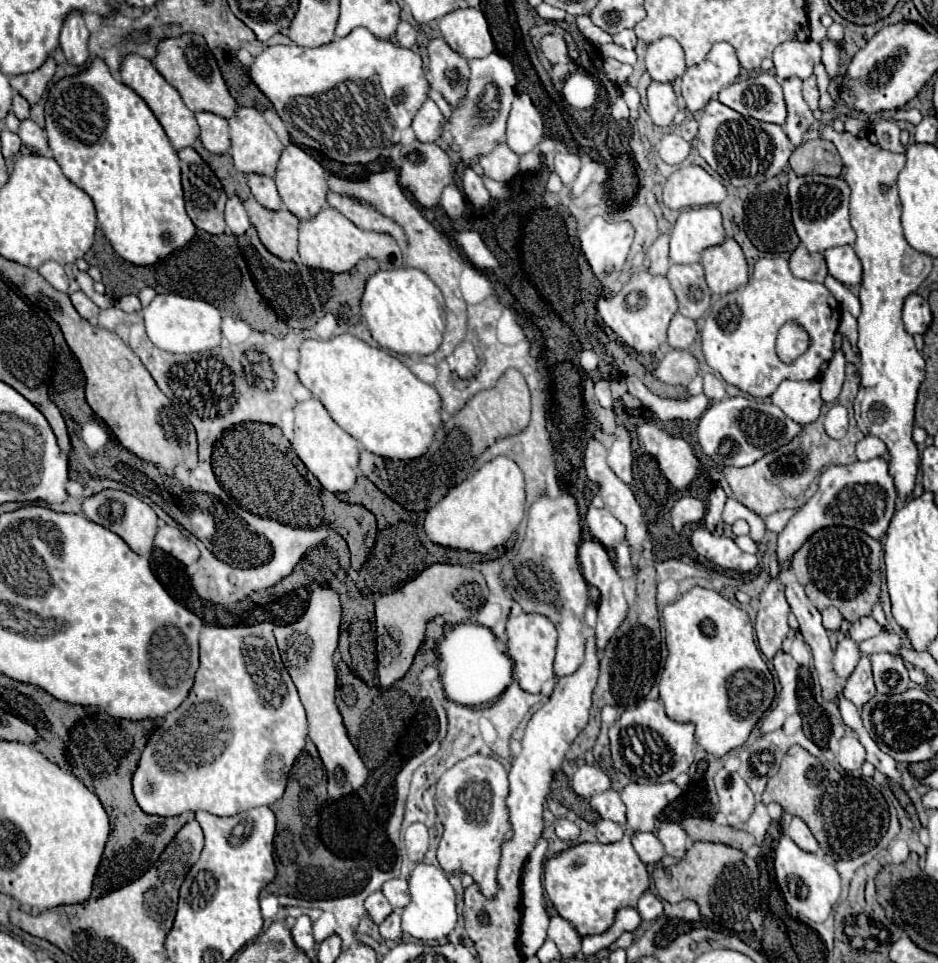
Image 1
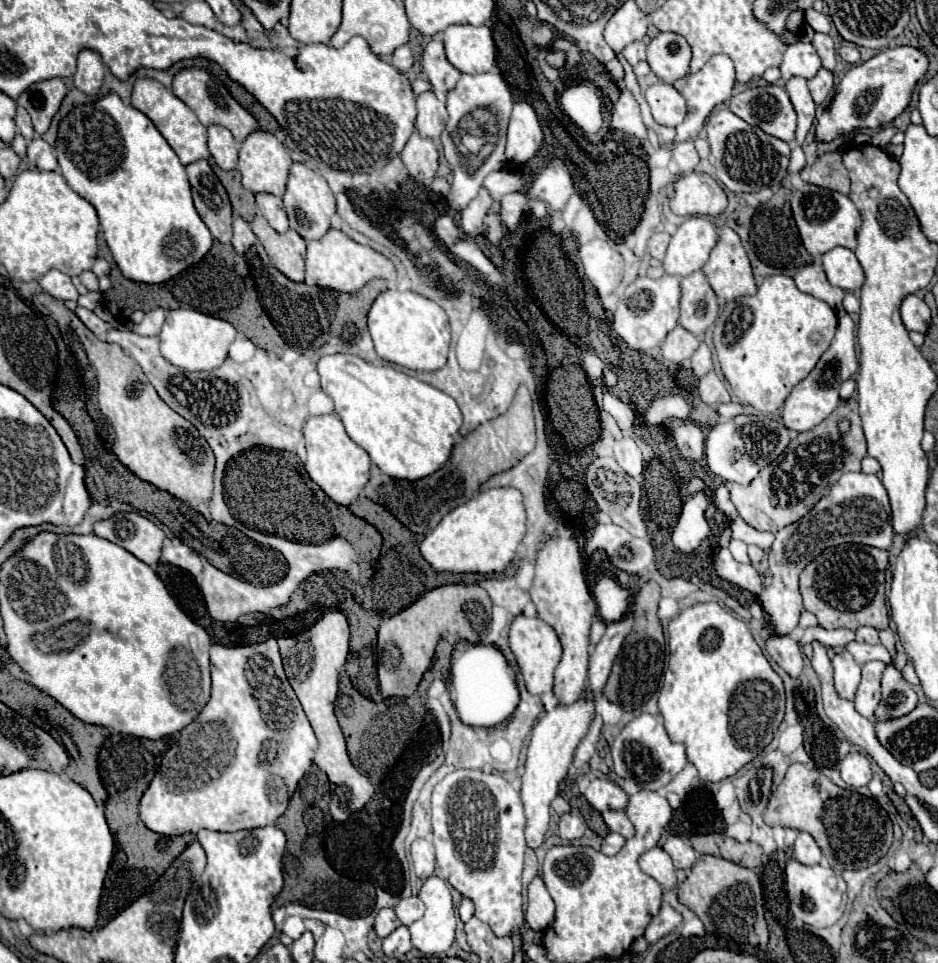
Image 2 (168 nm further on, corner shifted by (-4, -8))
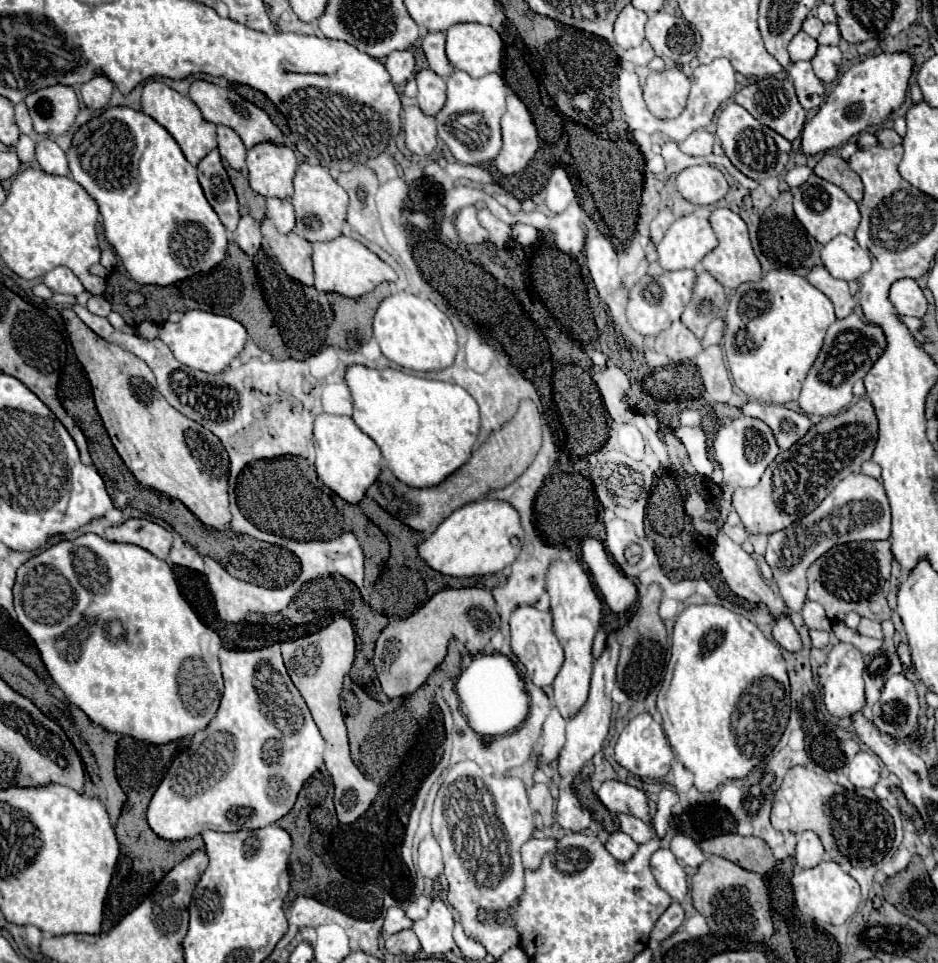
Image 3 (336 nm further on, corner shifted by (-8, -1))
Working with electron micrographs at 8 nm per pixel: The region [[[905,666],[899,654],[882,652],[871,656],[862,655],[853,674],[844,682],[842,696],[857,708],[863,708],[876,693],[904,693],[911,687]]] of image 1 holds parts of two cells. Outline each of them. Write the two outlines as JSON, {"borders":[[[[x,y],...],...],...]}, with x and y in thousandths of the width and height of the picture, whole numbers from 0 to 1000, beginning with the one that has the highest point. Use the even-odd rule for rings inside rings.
{"borders":[[[[932,678],[928,686],[934,720],[955,722],[970,715],[968,695],[958,679]]],[[[919,680],[909,700],[905,702],[903,708],[900,708],[898,723],[905,726],[914,735],[920,735],[932,722],[934,722],[934,714],[928,681]]]]}

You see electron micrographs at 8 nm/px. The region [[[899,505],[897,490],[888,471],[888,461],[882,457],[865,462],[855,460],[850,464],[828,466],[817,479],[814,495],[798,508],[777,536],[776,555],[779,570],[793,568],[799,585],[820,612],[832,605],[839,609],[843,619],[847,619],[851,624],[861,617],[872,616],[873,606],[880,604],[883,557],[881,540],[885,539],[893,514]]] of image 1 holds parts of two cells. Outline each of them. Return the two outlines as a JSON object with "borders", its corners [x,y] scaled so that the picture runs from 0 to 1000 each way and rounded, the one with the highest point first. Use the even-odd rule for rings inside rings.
{"borders":[[[[940,475],[922,480],[912,478],[906,482],[883,484],[871,497],[868,514],[851,528],[828,557],[827,576],[830,592],[840,591],[845,576],[857,563],[881,547],[910,548],[935,561],[943,560],[952,534],[958,524],[956,509],[947,489],[947,479]]],[[[881,547],[857,563],[845,576],[842,589],[872,634],[887,628],[909,648],[918,641],[930,640],[931,629],[938,627],[940,578],[941,562],[910,548]]]]}

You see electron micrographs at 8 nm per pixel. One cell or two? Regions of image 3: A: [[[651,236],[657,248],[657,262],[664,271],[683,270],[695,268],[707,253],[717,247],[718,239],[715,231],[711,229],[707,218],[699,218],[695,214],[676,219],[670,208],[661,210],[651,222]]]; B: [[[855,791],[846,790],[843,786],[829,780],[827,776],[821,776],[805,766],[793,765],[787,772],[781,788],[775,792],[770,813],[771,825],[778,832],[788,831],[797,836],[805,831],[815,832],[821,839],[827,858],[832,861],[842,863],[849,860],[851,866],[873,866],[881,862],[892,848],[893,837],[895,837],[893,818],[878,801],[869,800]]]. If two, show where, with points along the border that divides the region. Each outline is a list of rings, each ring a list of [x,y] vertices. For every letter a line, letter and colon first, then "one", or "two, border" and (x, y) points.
A: two, border (676, 219), (664, 231), (656, 245)
B: one

